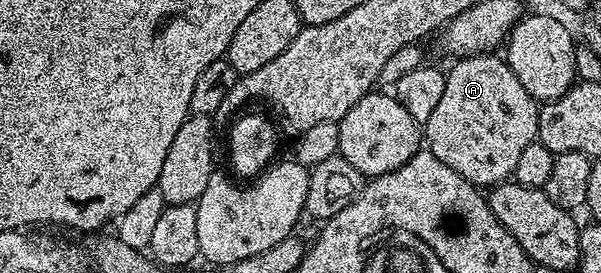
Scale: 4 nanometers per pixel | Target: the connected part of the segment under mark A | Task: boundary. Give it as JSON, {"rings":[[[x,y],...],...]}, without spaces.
{"rings":[[[490,53],[455,59],[444,76],[446,92],[442,92],[430,120],[422,123],[426,149],[477,188],[491,188],[509,181],[522,151],[537,141],[540,133],[536,99],[522,88],[507,61],[496,57]]]}

